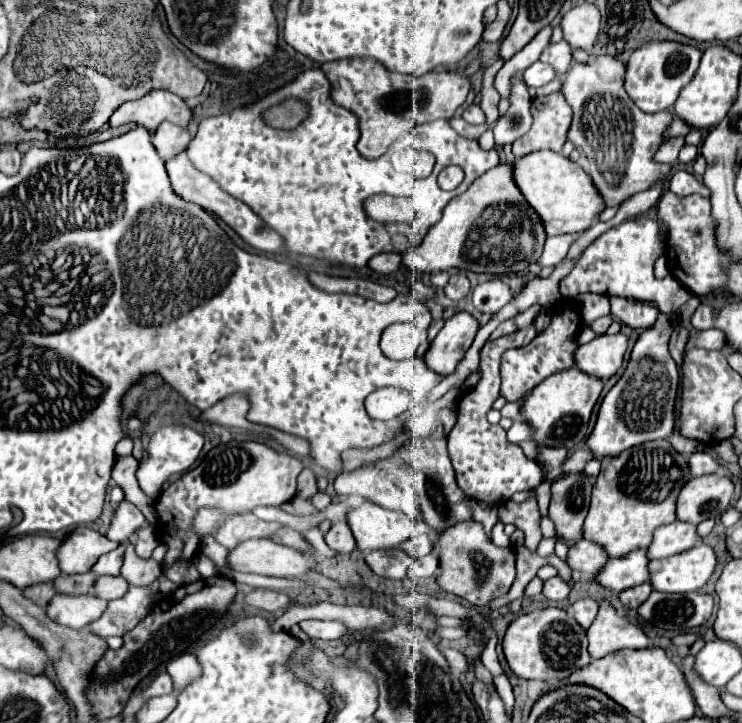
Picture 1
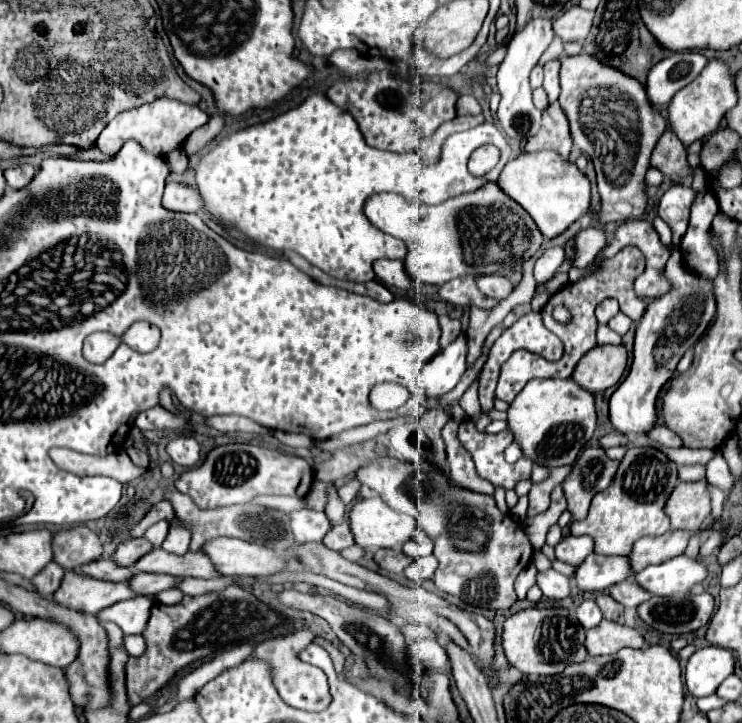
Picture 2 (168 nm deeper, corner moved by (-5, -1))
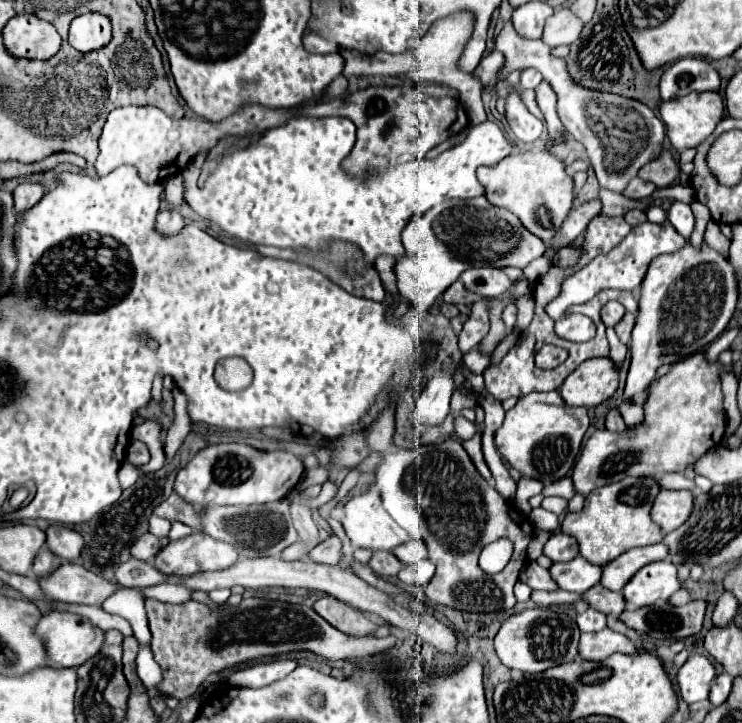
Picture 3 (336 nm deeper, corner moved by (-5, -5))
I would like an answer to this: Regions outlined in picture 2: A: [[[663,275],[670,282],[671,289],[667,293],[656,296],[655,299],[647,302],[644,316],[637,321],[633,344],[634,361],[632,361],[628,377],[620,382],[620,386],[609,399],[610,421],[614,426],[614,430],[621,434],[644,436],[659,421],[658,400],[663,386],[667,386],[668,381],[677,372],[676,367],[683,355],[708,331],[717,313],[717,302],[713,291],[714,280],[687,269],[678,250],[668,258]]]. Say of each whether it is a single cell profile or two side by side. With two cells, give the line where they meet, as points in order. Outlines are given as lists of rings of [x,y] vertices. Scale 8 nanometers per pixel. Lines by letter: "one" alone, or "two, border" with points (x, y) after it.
A: one

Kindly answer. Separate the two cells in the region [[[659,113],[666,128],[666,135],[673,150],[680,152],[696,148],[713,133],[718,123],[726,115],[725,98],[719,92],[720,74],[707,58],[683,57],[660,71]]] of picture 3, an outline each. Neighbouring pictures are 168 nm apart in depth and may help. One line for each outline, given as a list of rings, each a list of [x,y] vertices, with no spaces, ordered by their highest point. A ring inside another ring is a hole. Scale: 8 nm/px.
[[[683,57],[660,71],[659,94],[661,101],[669,101],[693,92],[717,91],[720,74],[707,58]]]
[[[717,91],[693,92],[669,101],[661,101],[659,106],[661,121],[666,128],[666,135],[673,150],[680,152],[688,148],[696,148],[713,133],[718,123],[726,115],[724,95]]]

